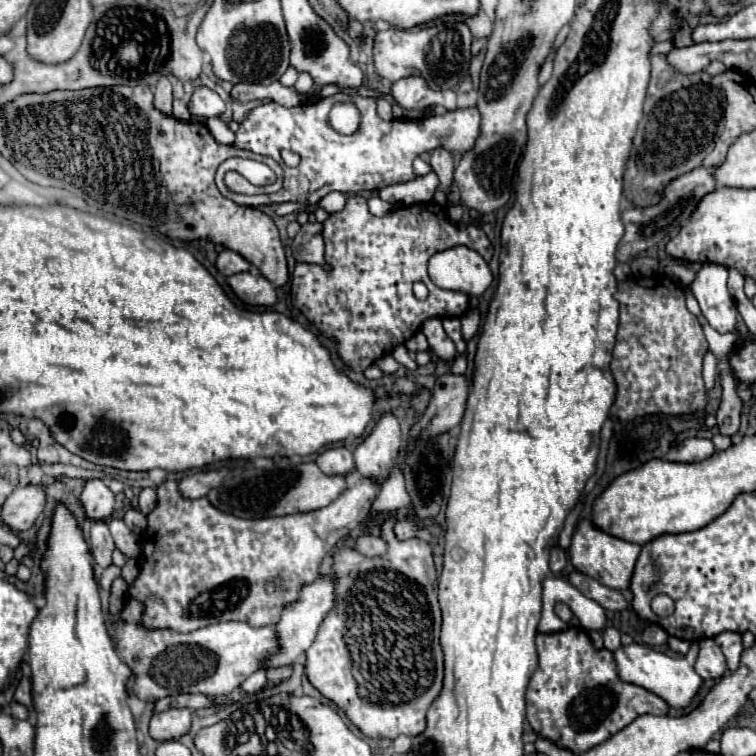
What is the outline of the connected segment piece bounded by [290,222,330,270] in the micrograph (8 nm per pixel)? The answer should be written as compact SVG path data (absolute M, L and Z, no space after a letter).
M304 224L296 238L292 240L292 254L296 262L308 262L308 264L320 264L325 270L330 265L324 258L324 240L322 240L322 224Z

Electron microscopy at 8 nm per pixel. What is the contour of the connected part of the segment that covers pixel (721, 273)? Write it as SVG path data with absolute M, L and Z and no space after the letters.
M704 264L696 274L696 280L690 284L708 324L722 334L734 332L738 326L736 308L728 294L726 280L728 268L720 264Z

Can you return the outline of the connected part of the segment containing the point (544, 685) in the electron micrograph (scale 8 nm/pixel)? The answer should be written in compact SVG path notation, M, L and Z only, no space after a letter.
M566 628L536 636L538 668L526 690L526 720L532 730L560 748L582 754L628 726L642 714L668 714L668 704L656 694L622 682L616 674L612 654L594 650L582 628Z

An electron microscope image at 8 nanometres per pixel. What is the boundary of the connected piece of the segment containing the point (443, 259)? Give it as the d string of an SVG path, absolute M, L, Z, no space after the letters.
M454 246L438 252L428 262L430 280L440 288L480 296L492 284L492 272L486 260L466 246Z

